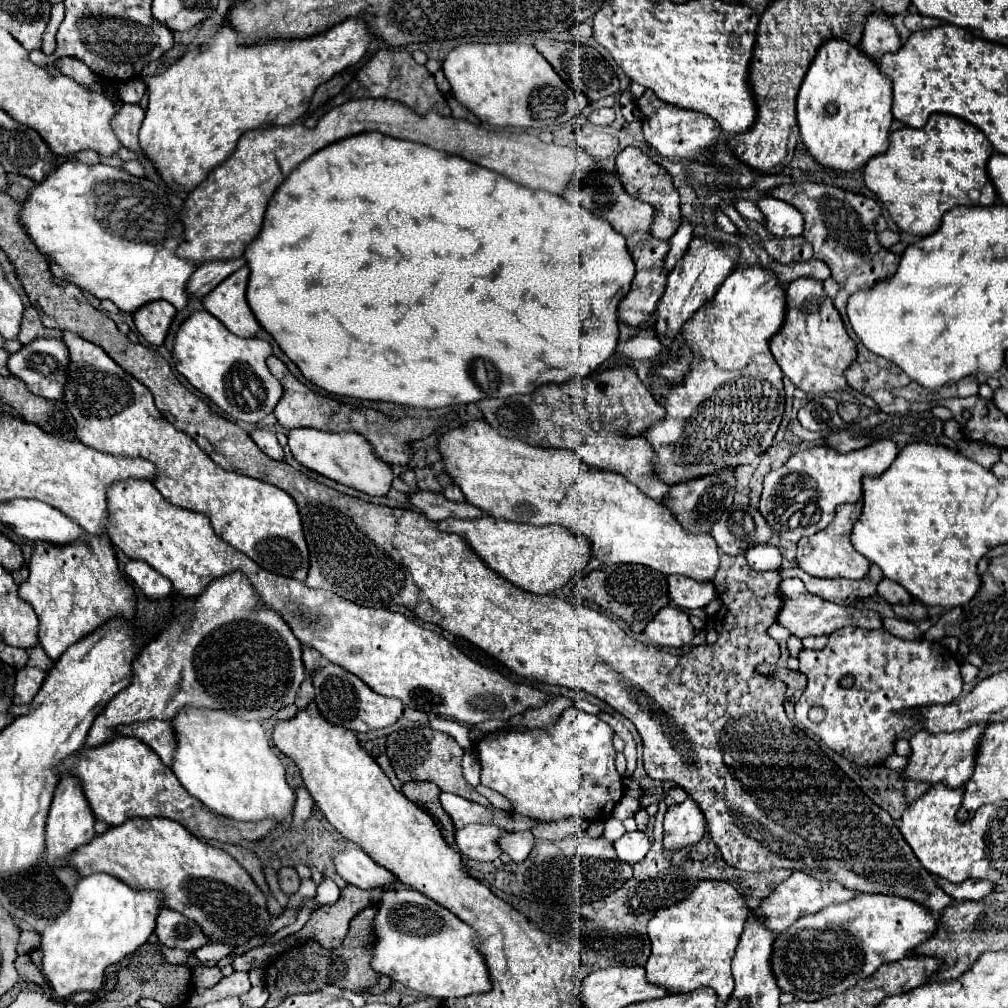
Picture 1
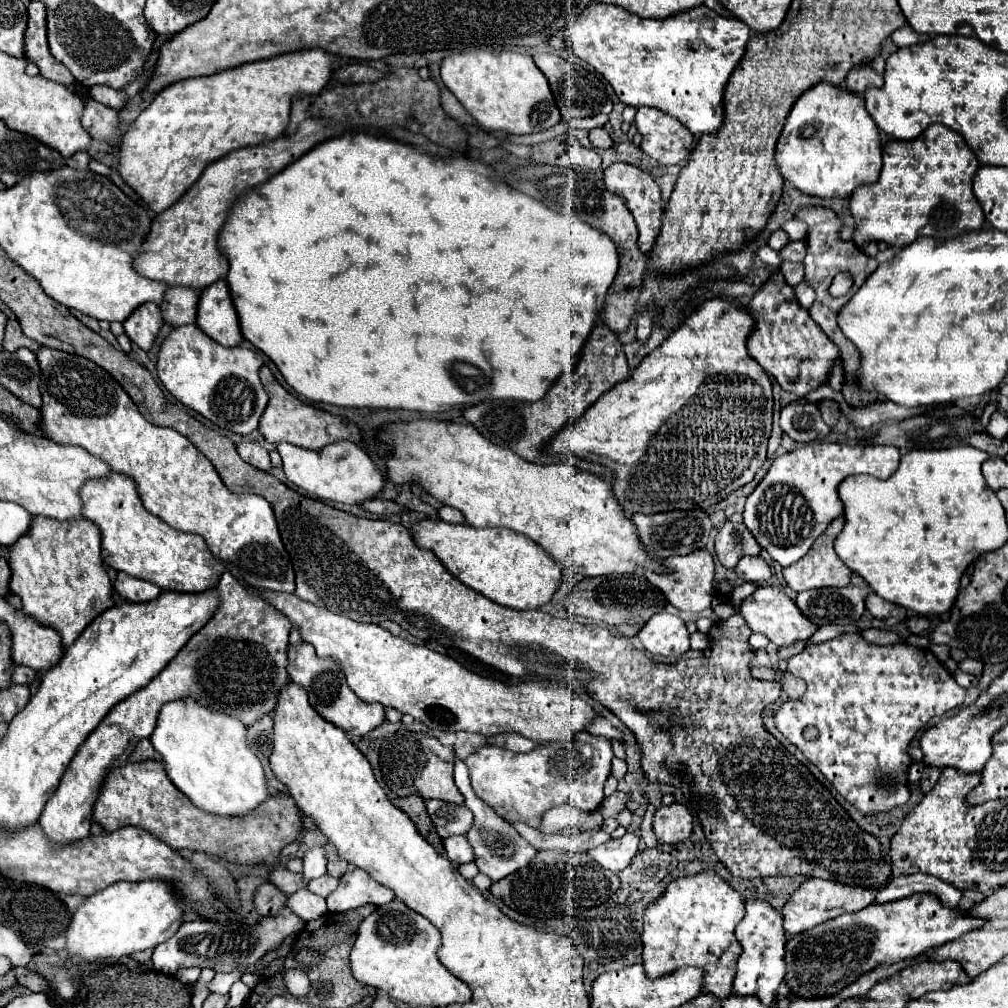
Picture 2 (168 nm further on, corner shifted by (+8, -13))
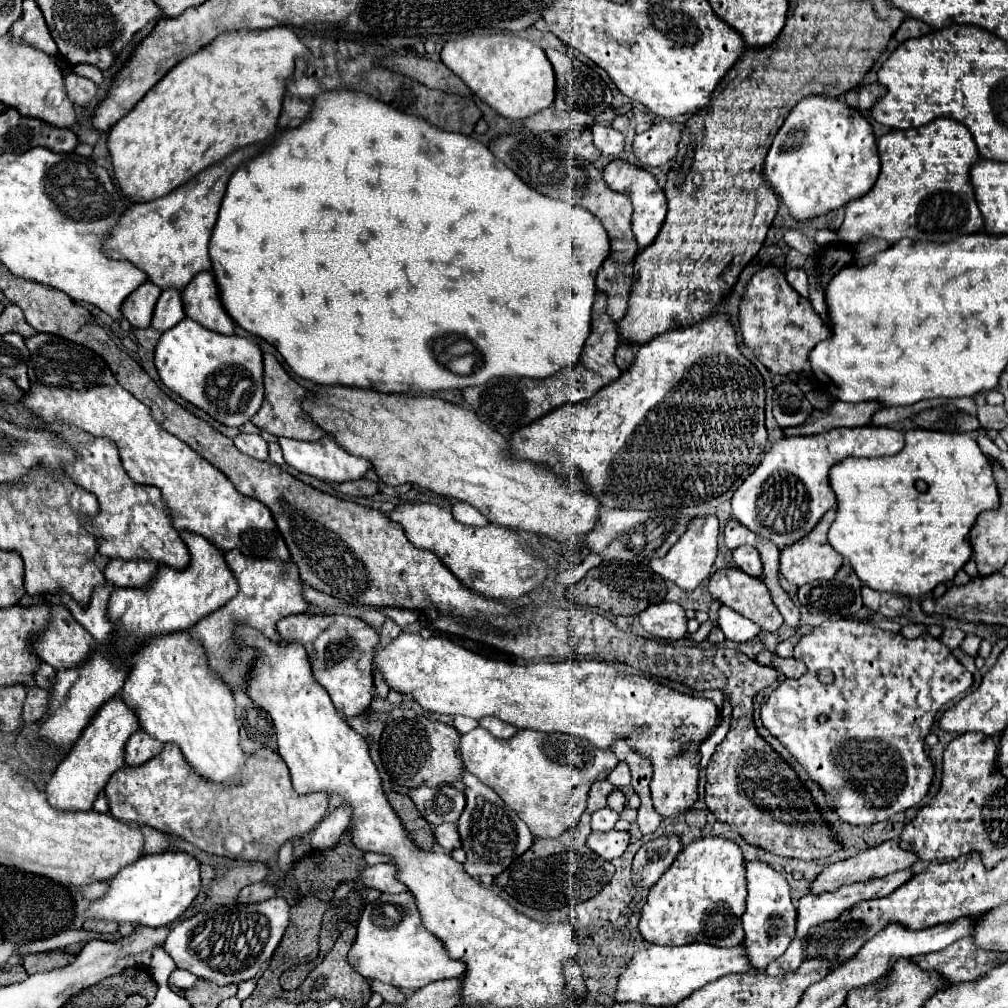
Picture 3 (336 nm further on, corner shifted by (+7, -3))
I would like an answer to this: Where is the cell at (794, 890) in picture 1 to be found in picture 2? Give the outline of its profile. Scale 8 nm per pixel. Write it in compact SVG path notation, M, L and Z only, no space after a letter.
M807 879L787 901L783 907L783 927L789 935L793 933L803 933L819 923L825 923L833 917L839 917L843 913L853 913L861 911L863 907L875 903L879 889L859 889L859 885L839 885L837 881L823 881L823 879Z

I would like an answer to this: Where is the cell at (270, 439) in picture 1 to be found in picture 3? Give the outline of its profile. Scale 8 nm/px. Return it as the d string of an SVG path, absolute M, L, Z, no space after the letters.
M240 433L234 437L234 445L254 457L254 459L260 459L260 461L266 461L268 459L268 443L260 437L260 435L250 435L250 433Z

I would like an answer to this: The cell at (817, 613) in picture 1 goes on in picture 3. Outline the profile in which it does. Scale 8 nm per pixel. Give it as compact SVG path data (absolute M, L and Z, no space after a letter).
M720 569L712 579L710 579L710 593L712 597L716 597L722 605L732 607L734 611L738 611L740 615L744 615L746 619L754 621L756 625L760 625L764 631L778 631L784 623L780 611L776 609L772 595L766 587L766 583L758 577L752 577L740 569Z

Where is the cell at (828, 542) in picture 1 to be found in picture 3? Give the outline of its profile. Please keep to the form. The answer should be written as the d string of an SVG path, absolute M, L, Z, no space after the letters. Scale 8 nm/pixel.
M830 509L820 519L820 523L804 539L800 539L800 543L794 543L792 547L786 547L780 553L780 573L790 583L794 583L794 585L806 585L806 583L812 583L812 581L818 581L818 579L832 579L832 575L836 575L836 571L840 569L842 555L836 553L832 549L832 545L828 543L828 529L830 529L830 525L834 521L834 515L836 515L836 509Z

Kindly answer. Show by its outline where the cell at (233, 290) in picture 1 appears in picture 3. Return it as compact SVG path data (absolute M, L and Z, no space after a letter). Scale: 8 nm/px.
M202 273L182 291L184 295L184 311L202 327L222 333L234 335L234 321L226 313L220 301L220 289L212 273Z

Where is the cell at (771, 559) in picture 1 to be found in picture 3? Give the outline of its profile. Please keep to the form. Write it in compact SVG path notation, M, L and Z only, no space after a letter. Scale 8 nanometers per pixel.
M742 545L742 547L732 551L732 557L734 557L734 563L738 565L738 569L746 571L752 577L762 575L762 561L760 561L760 555L758 555L758 551L754 547Z

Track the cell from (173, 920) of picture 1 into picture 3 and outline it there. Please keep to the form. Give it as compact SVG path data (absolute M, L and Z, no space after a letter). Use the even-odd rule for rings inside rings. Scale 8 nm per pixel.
M272 897L248 905L224 905L214 911L200 911L188 919L174 923L162 949L174 959L180 969L188 969L198 977L216 985L242 983L260 973L262 965L272 957L280 939L290 925L290 903L284 897ZM208 939L208 951L198 951L198 945Z

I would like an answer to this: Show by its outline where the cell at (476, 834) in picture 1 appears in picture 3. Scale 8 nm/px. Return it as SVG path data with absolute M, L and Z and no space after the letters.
M442 823L440 827L434 829L434 835L444 851L454 851L454 849L462 847L460 833L458 833L458 827L454 823Z

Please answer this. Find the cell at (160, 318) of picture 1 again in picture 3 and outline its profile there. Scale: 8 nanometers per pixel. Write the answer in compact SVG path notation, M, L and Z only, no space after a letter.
M146 281L132 295L128 295L128 299L122 305L122 315L130 321L132 327L140 327L140 329L150 327L154 305L160 293L162 293L160 287Z

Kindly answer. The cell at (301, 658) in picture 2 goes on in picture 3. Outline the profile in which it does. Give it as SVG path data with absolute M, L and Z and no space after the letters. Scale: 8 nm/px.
M292 615L284 617L278 623L278 633L280 639L286 643L298 641L310 659L312 665L312 675L316 683L320 683L338 713L342 713L346 719L356 717L364 713L372 699L374 699L374 679L372 679L372 647L378 643L378 633L372 625L344 617L344 615Z

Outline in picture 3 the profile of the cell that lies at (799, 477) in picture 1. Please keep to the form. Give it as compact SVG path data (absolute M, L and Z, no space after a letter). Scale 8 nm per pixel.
M836 427L822 435L782 437L764 455L758 469L734 491L732 517L756 535L770 539L780 549L808 535L820 517L836 507L828 471L846 457L896 455L904 447L904 433L888 427Z

